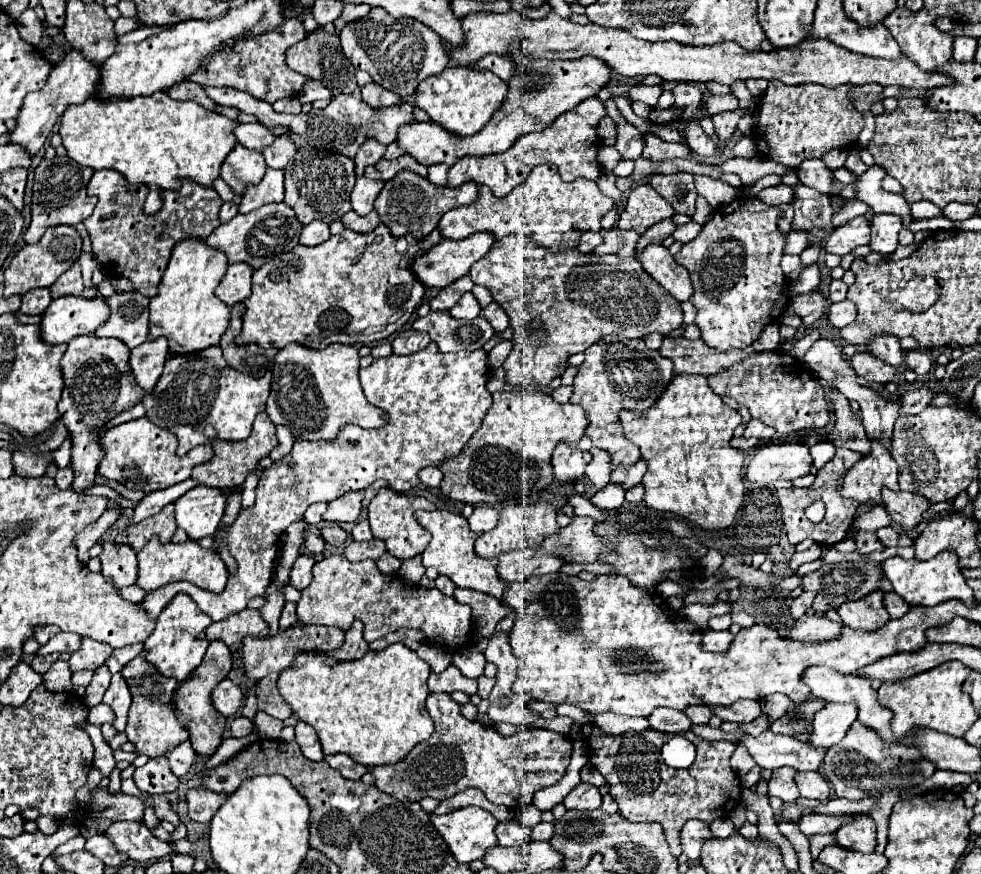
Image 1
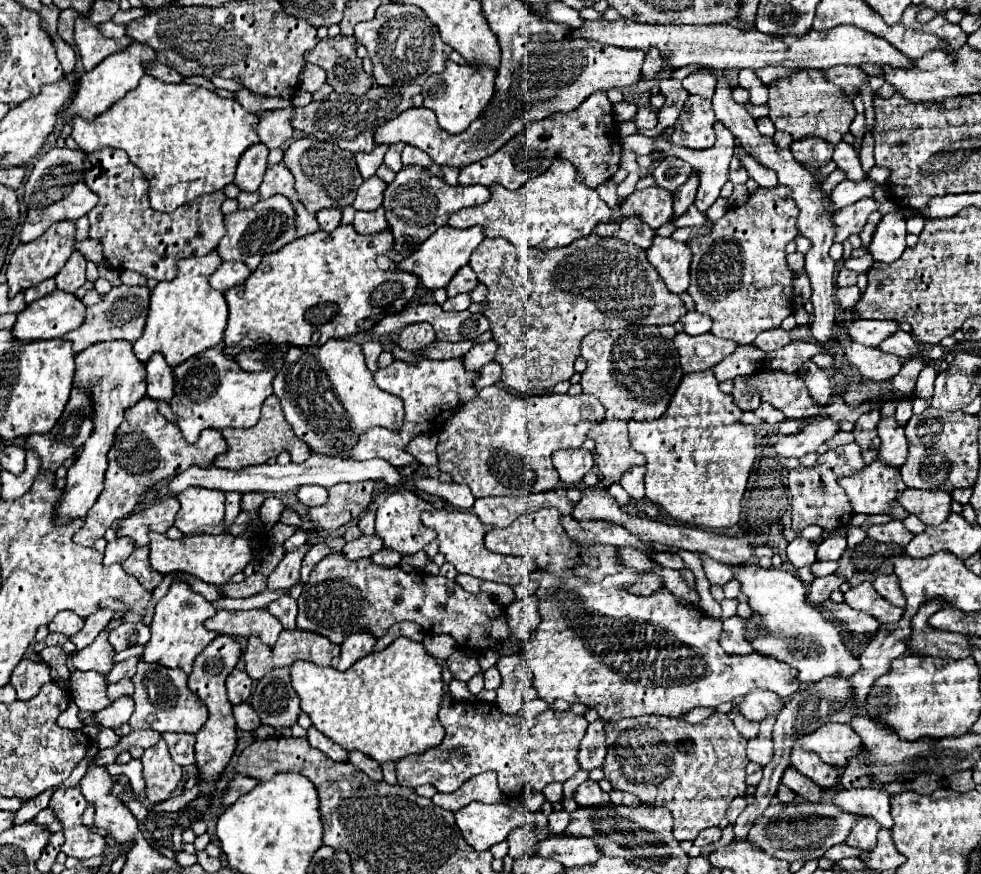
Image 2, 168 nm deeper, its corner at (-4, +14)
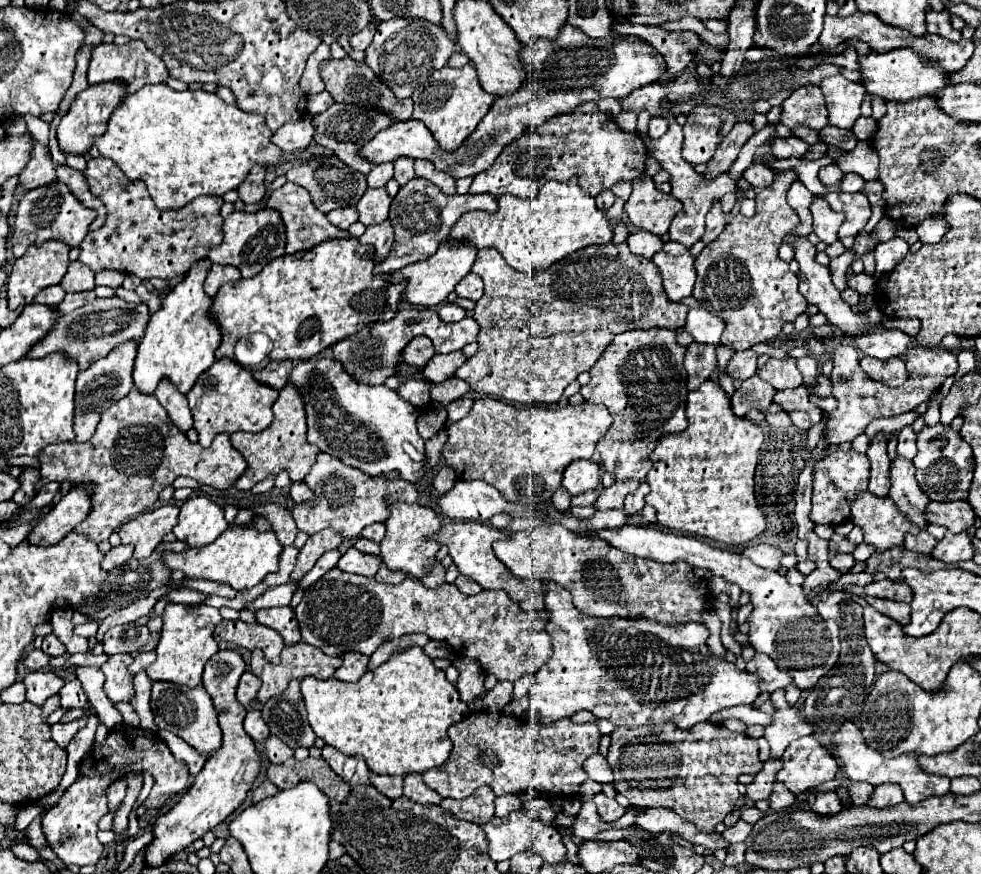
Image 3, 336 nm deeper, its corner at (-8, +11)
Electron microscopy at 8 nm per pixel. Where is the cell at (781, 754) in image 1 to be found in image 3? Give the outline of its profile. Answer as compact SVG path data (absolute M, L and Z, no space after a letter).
M844 722L840 732L834 734L834 758L842 764L842 768L846 770L850 780L864 780L870 782L872 786L880 786L886 782L894 782L904 790L904 798L908 804L918 804L920 800L926 800L928 796L944 796L950 790L950 778L946 776L936 776L936 774L928 774L920 768L916 756L912 754L904 754L898 758L886 758L880 752L872 750L864 738L862 732L856 724L852 722Z

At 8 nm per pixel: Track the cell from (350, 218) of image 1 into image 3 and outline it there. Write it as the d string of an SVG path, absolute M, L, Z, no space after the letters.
M384 220L382 224L374 224L368 226L366 232L358 238L362 244L372 244L374 246L374 260L382 262L386 260L392 242L394 242L394 228L390 224L390 220Z

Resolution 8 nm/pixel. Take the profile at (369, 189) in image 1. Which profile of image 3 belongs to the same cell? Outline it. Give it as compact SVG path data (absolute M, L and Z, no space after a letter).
M376 188L376 190L366 190L364 196L360 198L360 202L356 204L358 214L360 214L360 222L366 226L372 224L380 224L388 218L388 208L390 208L390 196L386 192L386 188Z

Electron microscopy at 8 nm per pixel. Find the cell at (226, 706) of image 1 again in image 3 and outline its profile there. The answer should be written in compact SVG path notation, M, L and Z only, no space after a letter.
M244 672L242 678L240 678L240 684L238 684L238 692L236 692L240 704L248 706L256 698L256 694L260 690L260 684L262 682L260 682L258 676L254 676L252 672Z

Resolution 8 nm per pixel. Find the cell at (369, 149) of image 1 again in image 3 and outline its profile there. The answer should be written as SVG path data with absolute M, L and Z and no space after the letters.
M386 162L386 164L376 164L372 168L372 172L368 174L368 188L382 188L386 186L386 182L392 178L394 174L394 164Z

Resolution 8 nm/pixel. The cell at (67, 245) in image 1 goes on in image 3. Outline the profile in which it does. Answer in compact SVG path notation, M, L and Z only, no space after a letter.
M50 240L42 246L32 246L26 250L26 254L22 258L18 258L12 266L12 272L10 272L10 278L8 278L8 284L6 284L6 292L8 292L8 308L16 310L18 306L26 306L26 304L32 304L36 294L48 286L54 286L54 284L60 284L60 280L64 278L66 274L66 268L68 268L68 252L70 248L60 242L60 240Z

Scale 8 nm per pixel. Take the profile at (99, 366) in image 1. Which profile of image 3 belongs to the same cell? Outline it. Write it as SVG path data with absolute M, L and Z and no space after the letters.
M74 486L28 534L32 546L58 544L90 512L90 496L84 486Z

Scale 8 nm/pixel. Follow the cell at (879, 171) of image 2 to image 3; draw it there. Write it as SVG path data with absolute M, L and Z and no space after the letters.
M858 142L852 152L844 152L836 164L844 174L858 174L864 180L878 178L878 154L870 142Z

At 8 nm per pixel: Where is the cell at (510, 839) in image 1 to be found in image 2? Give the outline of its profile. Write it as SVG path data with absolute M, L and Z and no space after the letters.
M528 825L528 827L522 827L522 829L514 829L514 831L508 835L508 839L506 839L508 845L510 845L508 855L510 855L510 857L532 855L534 849L536 849L534 831L536 831L534 825Z

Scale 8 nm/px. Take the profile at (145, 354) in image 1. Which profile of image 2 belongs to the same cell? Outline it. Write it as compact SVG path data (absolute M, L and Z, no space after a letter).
M154 353L148 361L146 361L146 381L148 381L148 397L150 399L164 399L170 401L172 399L172 387L174 387L174 375L172 375L172 367L164 361L164 357L160 357L160 353Z

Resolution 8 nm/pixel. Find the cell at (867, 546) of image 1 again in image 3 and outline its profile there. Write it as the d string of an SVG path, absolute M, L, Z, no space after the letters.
M920 532L920 534L916 534L916 536L906 536L904 548L906 548L906 550L912 550L912 552L918 552L918 554L930 556L932 550L934 550L934 546L936 546L936 542L938 542L938 540L936 540L934 536L930 536L928 532Z

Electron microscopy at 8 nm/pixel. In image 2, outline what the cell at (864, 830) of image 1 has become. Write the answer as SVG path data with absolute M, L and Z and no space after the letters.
M856 817L856 825L852 827L852 833L848 835L846 843L862 851L870 851L876 847L878 831L880 831L880 823L874 821L872 817Z

